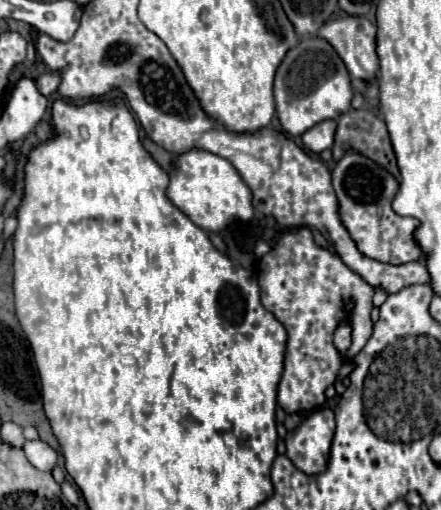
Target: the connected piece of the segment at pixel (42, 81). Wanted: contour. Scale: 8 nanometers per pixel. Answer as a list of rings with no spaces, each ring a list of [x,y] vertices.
[[[50,72],[50,74],[42,74],[36,80],[36,86],[42,92],[42,96],[50,96],[58,88],[58,82],[60,82],[60,76],[56,72]]]

